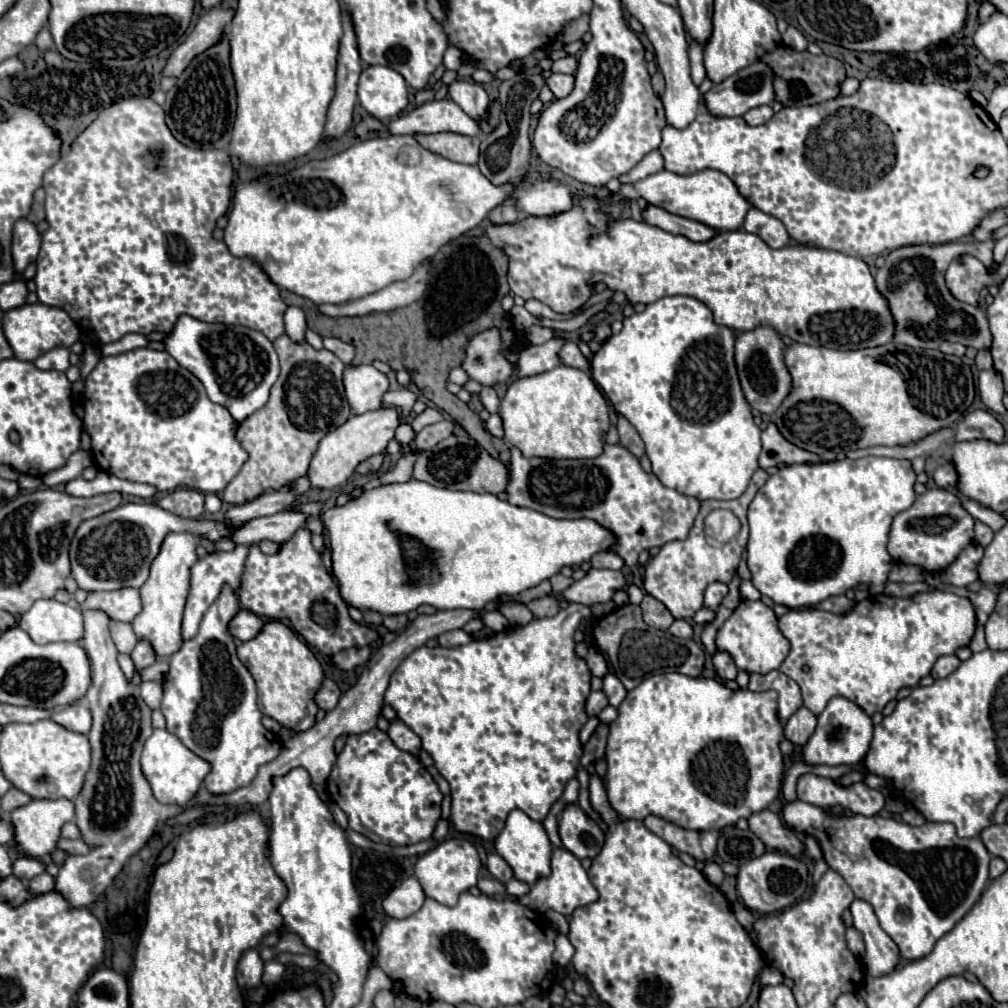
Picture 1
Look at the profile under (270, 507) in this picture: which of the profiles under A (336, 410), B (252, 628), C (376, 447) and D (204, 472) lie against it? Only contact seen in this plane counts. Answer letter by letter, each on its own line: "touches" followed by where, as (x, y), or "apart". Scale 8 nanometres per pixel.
A: touches (266, 492)
B: apart
C: touches (310, 480)
D: apart

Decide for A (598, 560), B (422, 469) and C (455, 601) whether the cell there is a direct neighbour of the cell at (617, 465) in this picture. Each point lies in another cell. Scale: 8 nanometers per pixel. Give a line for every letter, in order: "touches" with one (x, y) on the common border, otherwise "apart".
A: touches (619, 556)
B: touches (508, 478)
C: touches (569, 518)

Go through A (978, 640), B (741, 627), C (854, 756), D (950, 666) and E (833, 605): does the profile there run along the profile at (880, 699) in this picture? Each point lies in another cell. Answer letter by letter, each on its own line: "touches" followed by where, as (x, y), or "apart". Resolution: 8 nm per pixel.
A: touches (973, 635)
B: touches (785, 638)
C: touches (849, 700)
D: touches (938, 658)
E: touches (834, 612)

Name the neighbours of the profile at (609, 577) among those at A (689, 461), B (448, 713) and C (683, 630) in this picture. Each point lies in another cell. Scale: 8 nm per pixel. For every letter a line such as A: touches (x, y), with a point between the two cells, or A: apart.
A: apart
B: touches (580, 602)
C: apart

